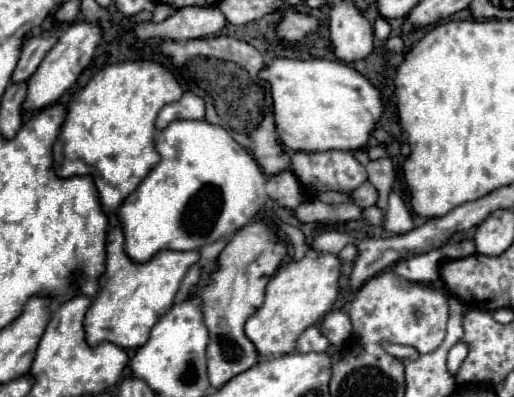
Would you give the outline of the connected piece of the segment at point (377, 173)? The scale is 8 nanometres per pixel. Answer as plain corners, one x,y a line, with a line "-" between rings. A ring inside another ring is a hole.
359,149
355,151
355,159
367,169
367,175
369,175
369,183
377,189
379,193
379,201
377,201
377,207
385,207
387,205
387,197
389,197
389,191
391,191
391,185
395,181
395,169
393,169
393,163
391,159
369,159
367,151

